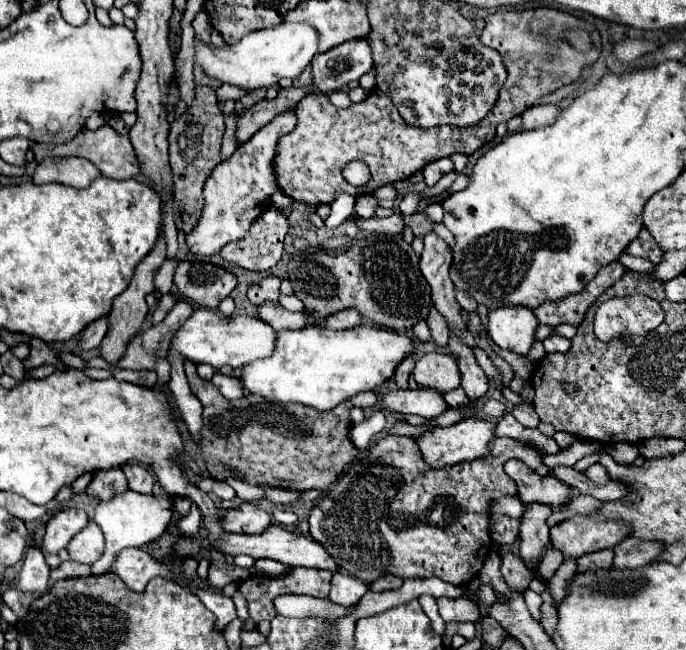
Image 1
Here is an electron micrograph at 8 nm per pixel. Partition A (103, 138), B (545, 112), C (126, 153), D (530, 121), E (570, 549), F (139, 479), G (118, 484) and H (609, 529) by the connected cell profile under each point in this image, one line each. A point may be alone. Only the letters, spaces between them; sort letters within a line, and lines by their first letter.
A C
B D
E H
F
G

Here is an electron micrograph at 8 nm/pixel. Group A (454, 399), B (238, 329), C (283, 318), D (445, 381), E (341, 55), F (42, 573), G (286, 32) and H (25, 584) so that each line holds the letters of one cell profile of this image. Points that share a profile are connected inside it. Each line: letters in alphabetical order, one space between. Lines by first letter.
A
B
C
D
E
F H
G

